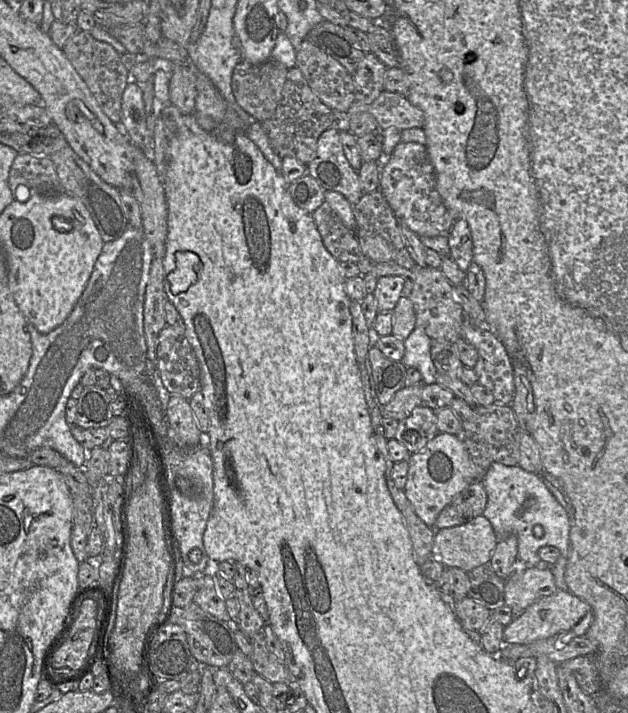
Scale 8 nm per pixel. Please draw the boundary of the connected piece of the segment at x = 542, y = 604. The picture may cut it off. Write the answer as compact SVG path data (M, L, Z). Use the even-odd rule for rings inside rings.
M557 590L543 597L524 610L504 627L504 645L529 644L536 640L547 639L559 633L584 636L593 621L591 606L569 591Z

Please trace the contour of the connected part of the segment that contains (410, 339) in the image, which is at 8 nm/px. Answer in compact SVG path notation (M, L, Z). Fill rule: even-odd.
M415 326L404 340L404 356L400 360L405 368L417 369L425 384L435 384L437 371L431 359L431 339L424 330Z

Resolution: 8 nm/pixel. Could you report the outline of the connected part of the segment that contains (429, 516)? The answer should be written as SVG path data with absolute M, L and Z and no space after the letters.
M438 433L419 452L409 455L409 468L404 494L416 515L433 528L442 509L475 481L475 468L463 442L456 435Z

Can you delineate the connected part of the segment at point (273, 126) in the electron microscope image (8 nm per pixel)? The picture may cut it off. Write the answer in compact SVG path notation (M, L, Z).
M290 68L282 89L282 98L276 108L274 116L260 122L266 132L270 145L282 159L294 157L302 164L308 164L316 156L319 136L333 125L333 113L312 92L299 68Z

